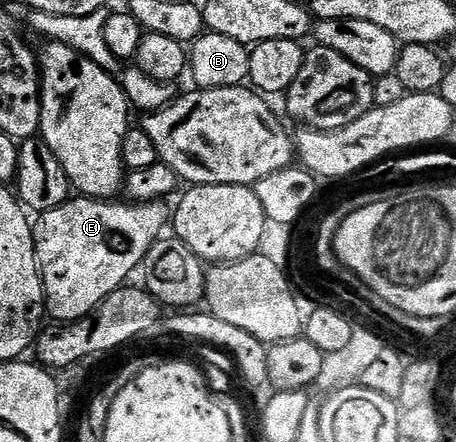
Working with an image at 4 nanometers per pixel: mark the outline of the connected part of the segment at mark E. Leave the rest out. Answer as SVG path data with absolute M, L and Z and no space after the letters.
M83 195L73 196L67 201L63 201L58 207L54 207L50 211L39 214L35 218L34 228L32 230L32 238L36 244L36 261L40 265L40 277L44 281L44 303L46 306L46 313L53 322L63 323L65 321L77 321L86 315L90 315L101 303L108 298L115 291L125 284L124 281L132 272L139 270L144 263L144 257L150 251L150 247L155 241L161 240L160 233L170 221L170 209L164 201L145 201L143 203L127 203L128 205L119 205L121 202L116 199L97 199L94 197L85 197Z

